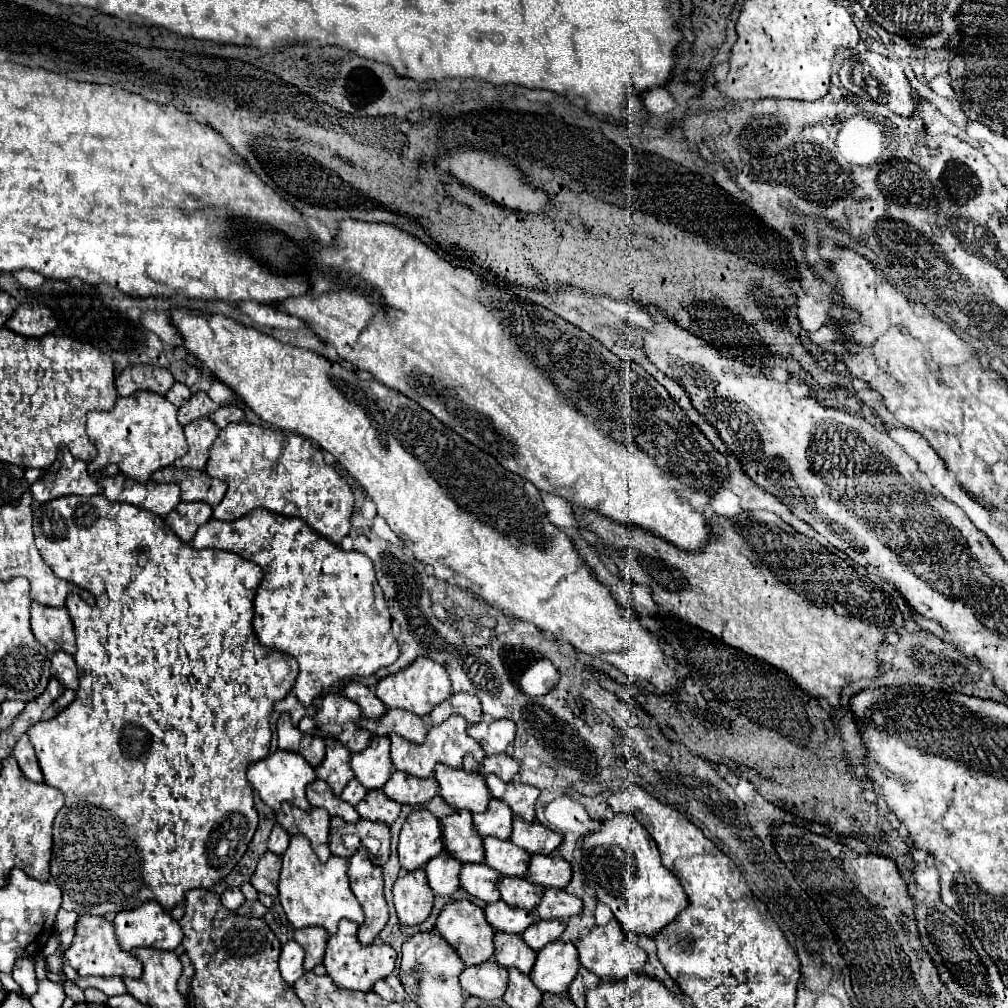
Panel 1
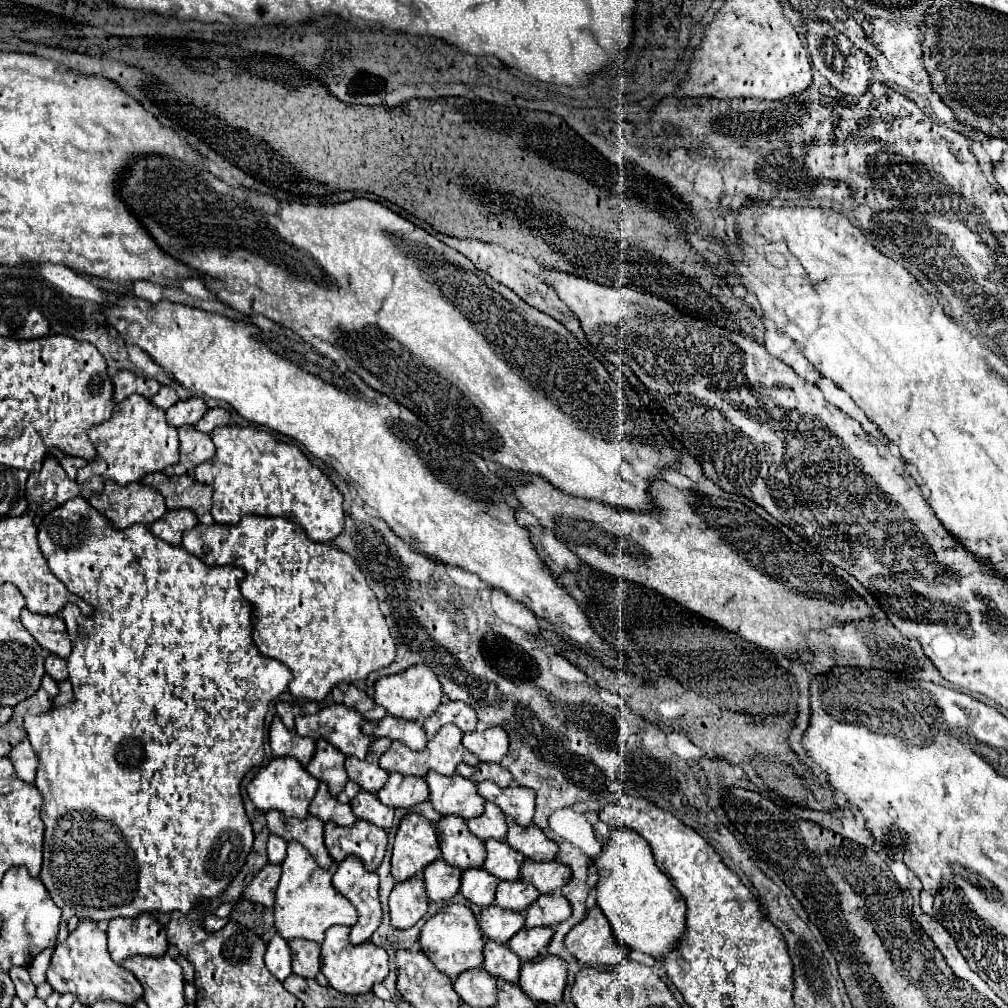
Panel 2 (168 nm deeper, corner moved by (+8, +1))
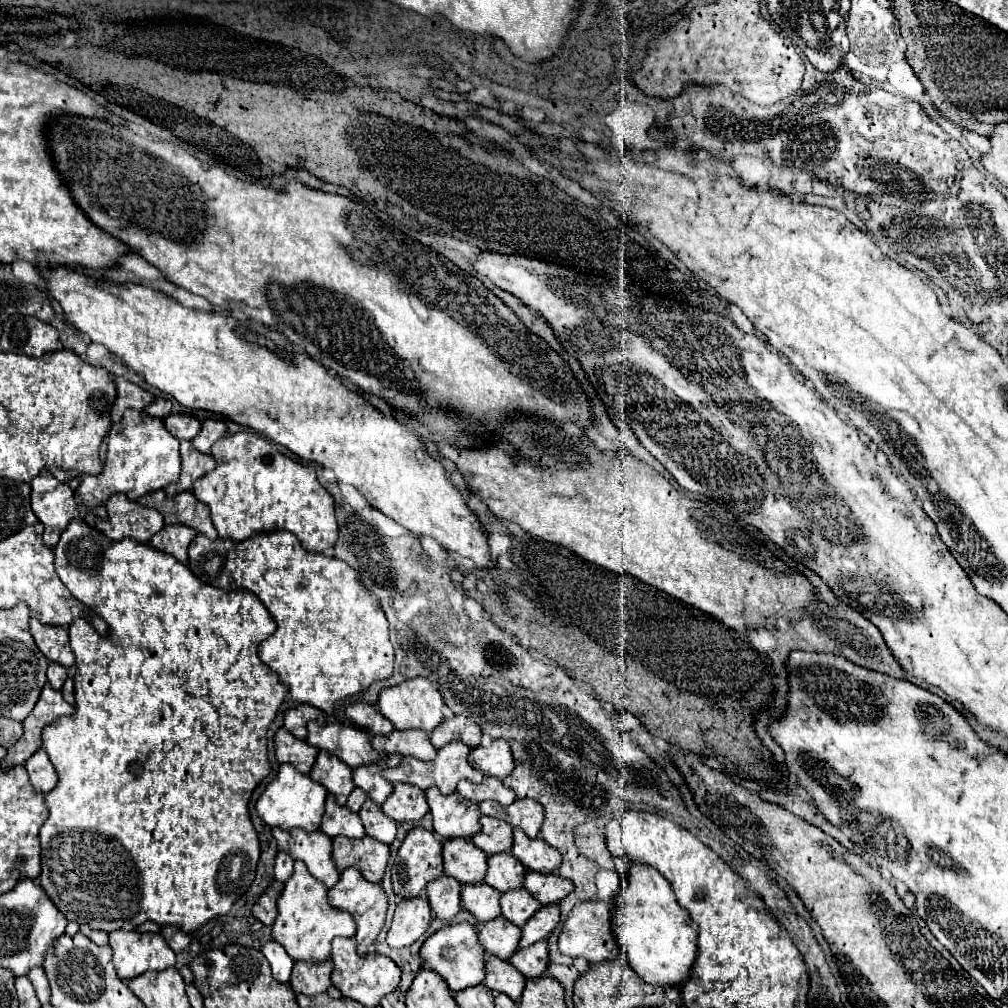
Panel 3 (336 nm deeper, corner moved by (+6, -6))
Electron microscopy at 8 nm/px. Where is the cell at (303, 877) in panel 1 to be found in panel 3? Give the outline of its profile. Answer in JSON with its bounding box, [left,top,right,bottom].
[272,861,354,963]

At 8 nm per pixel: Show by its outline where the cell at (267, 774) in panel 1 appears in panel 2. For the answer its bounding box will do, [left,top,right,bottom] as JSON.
[246,756,318,820]

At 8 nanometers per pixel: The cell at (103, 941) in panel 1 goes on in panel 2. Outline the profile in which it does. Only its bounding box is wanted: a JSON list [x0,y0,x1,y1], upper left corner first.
[46,920,142,1006]

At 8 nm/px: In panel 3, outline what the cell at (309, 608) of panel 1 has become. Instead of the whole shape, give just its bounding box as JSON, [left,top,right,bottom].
[190,533,394,713]

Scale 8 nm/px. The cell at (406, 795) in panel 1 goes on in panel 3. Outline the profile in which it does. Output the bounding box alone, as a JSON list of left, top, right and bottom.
[382,783,428,823]

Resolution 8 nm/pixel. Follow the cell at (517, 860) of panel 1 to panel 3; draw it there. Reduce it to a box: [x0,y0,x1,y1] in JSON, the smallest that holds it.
[486,853,526,893]

